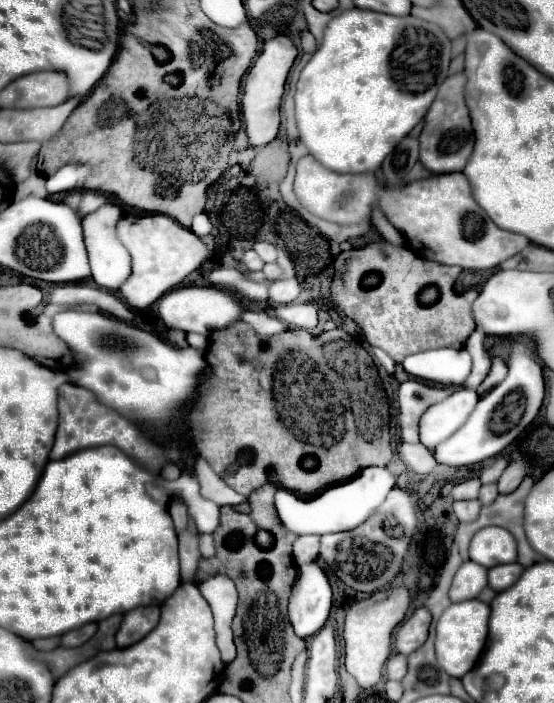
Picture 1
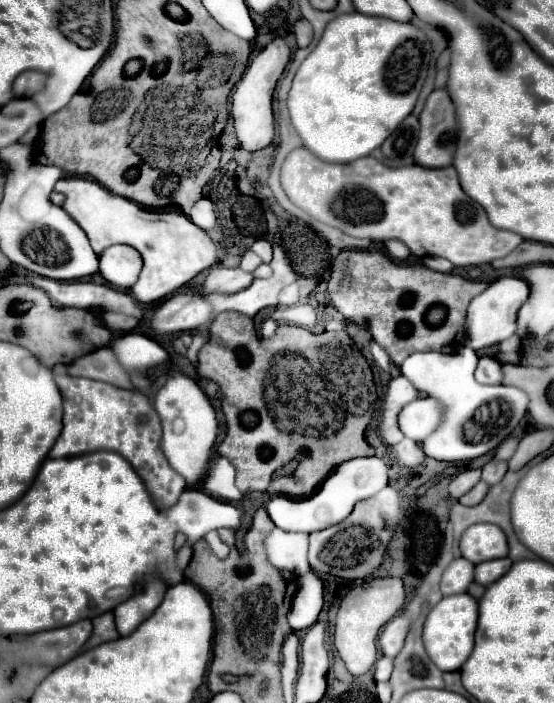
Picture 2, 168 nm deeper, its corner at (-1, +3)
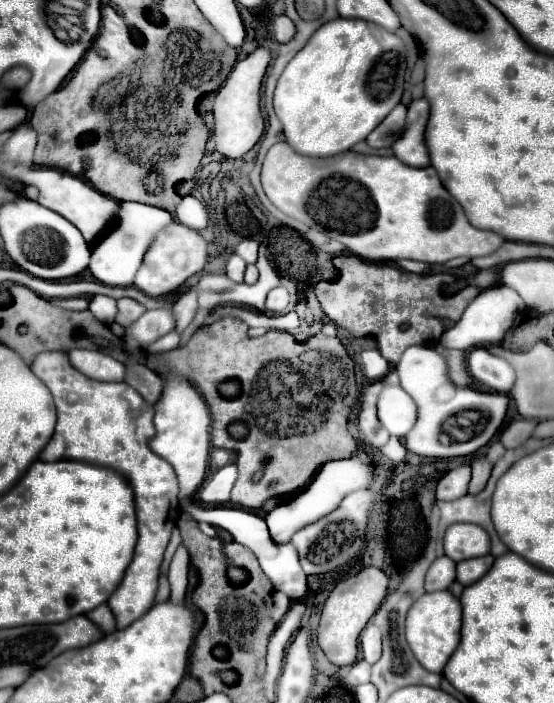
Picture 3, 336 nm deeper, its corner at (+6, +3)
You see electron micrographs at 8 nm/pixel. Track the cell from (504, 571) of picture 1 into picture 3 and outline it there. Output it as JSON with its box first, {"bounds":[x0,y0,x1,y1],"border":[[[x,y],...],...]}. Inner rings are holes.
{"bounds":[456,555,494,587],"border":[[[492,555],[464,559],[456,565],[456,581],[460,581],[464,587],[472,585],[476,579],[480,579],[488,571],[488,567],[492,567],[492,563],[494,563]]]}

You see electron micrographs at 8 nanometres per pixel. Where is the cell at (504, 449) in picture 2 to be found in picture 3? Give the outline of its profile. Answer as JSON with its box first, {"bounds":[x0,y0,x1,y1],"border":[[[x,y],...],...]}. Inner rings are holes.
{"bounds":[500,419,538,449],"border":[[[516,419],[516,421],[512,421],[512,423],[500,433],[500,441],[504,443],[506,449],[520,447],[520,445],[524,445],[524,443],[532,437],[536,425],[538,425],[536,419]]]}

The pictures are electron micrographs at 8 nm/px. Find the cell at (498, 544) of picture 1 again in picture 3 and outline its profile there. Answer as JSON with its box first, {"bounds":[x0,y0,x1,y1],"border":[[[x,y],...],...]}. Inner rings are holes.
{"bounds":[444,523,488,563],"border":[[[454,523],[444,533],[444,553],[456,563],[488,555],[488,547],[488,533],[472,523]]]}

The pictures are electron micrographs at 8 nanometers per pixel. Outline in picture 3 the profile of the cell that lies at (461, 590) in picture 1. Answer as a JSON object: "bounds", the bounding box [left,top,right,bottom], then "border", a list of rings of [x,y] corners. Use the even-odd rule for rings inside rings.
{"bounds":[424,557,456,591],"border":[[[438,557],[426,573],[424,587],[426,591],[442,591],[448,589],[454,579],[456,579],[456,563],[452,563],[452,559],[448,557]]]}

